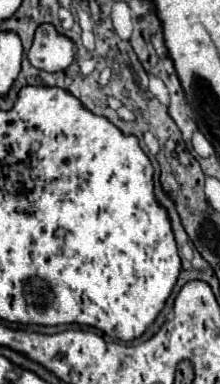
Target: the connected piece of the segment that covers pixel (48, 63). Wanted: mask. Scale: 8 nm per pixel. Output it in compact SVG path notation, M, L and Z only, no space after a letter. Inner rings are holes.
M42 24L36 30L28 60L32 66L46 72L66 70L74 60L74 42L58 34L52 24Z

